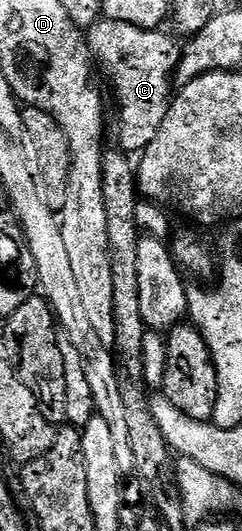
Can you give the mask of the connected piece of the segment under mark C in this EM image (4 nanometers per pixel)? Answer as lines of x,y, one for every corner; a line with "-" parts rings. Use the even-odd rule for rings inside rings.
115,20
116,22
100,22
97,24
93,30
90,30
90,43
91,48
94,51
95,57
98,59
99,65
100,62
105,66
108,70
113,70
114,73
120,77
120,106
124,109
124,131
121,132
120,138
124,141
123,149
125,151
128,150
144,150
148,146
152,145
155,141
155,144
159,141
161,137
162,130
160,132
160,127
163,126
167,116
168,116
168,104
170,102
170,82
172,80
172,76
178,66
181,65
182,62
182,46
179,44
168,34
164,33
164,30
146,30
142,28
138,28
136,25
130,25
129,22
125,22
123,20

